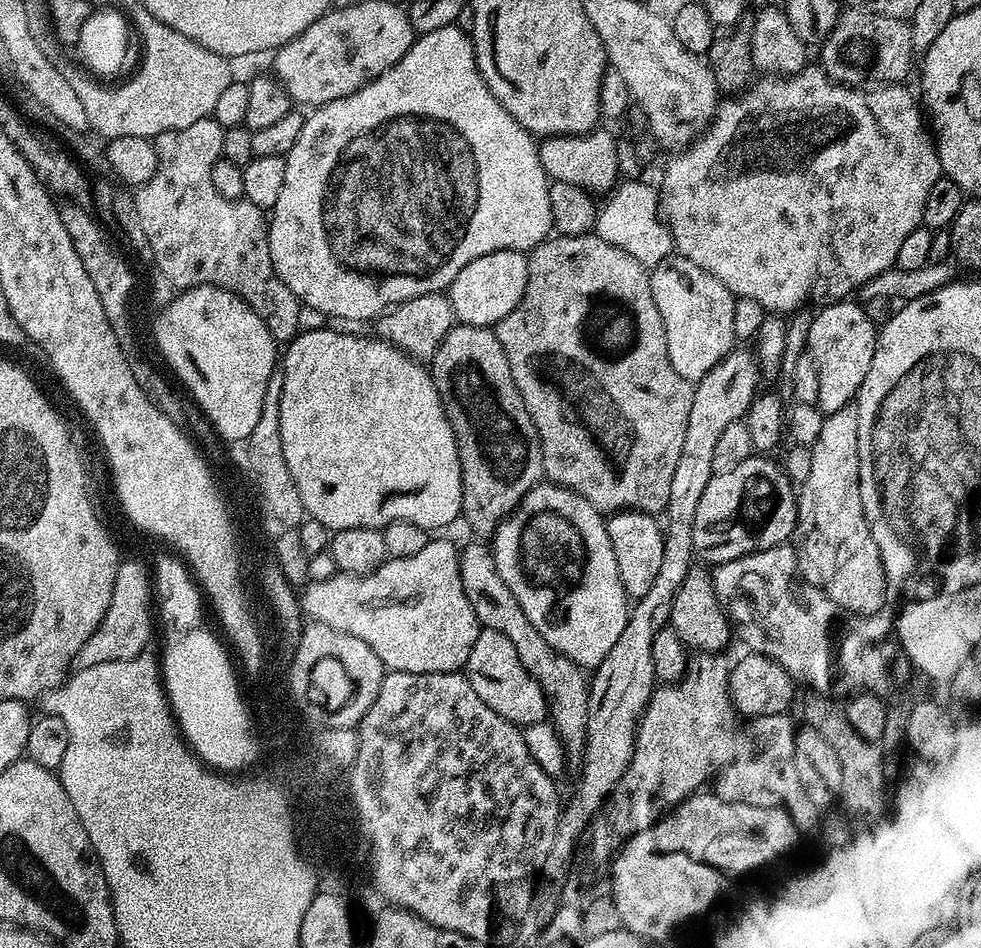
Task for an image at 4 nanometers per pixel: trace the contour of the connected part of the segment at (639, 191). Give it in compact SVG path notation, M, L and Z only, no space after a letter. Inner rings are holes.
M644 180L623 181L619 183L613 192L607 197L608 202L599 209L596 217L595 233L611 245L626 250L628 254L637 258L645 267L653 267L664 259L667 259L673 251L672 236L659 214L659 195L655 187L648 186Z

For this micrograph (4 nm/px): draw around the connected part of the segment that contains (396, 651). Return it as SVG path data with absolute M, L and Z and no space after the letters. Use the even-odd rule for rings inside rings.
M436 538L429 539L418 554L410 558L387 559L382 566L378 566L378 570L365 576L337 574L325 580L305 583L299 601L305 617L317 624L334 626L334 630L354 634L354 638L362 638L362 642L378 654L385 669L394 672L438 674L463 669L470 658L474 638L478 638L481 630L474 606L470 598L466 598L466 590L462 590L457 545Z

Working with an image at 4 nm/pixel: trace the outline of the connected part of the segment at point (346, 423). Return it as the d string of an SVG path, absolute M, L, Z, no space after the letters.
M332 326L300 332L293 340L287 341L285 348L288 349L285 352L283 349L282 352L282 402L280 403L282 454L286 454L286 466L290 466L290 478L294 478L294 486L298 486L298 494L302 494L302 506L311 519L322 522L322 526L330 530L354 526L381 529L395 520L414 522L414 526L435 530L458 520L462 504L462 476L454 430L450 430L450 422L446 418L442 398L432 381L431 371L421 361L412 359L408 353L375 335L355 336L352 332L335 332Z

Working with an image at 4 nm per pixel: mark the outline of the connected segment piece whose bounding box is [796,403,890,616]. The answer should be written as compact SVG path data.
M855 403L827 413L818 438L811 444L810 474L798 488L796 518L799 551L808 560L816 560L816 576L828 597L853 616L874 616L884 604L884 591L890 585L884 579L882 558L870 534L862 510L858 478L858 410Z

